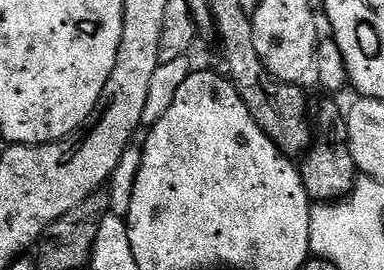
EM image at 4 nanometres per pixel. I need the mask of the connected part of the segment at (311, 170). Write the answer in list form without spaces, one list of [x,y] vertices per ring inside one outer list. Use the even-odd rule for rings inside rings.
[[[321,98],[325,100],[316,101],[315,107],[311,112],[311,119],[315,125],[315,139],[308,152],[305,153],[300,161],[301,172],[299,168],[299,179],[307,190],[310,201],[313,202],[340,202],[353,191],[359,179],[359,173],[355,166],[355,158],[351,158],[351,146],[349,145],[349,135],[347,134],[346,113],[343,108],[336,104],[336,99]]]

